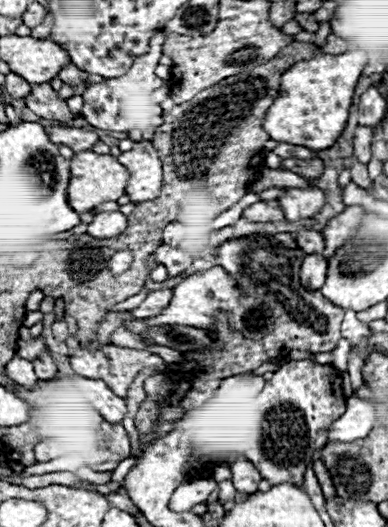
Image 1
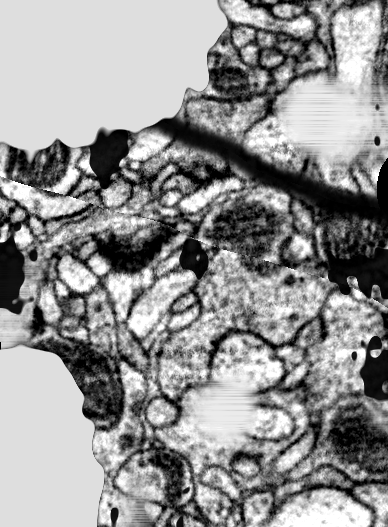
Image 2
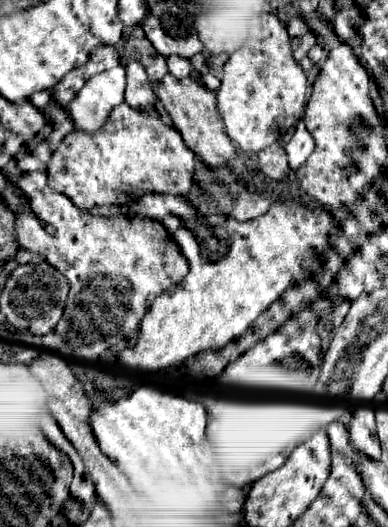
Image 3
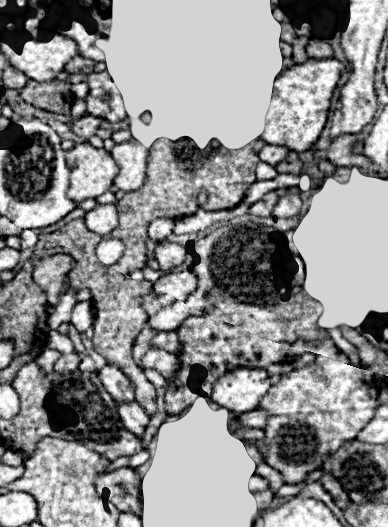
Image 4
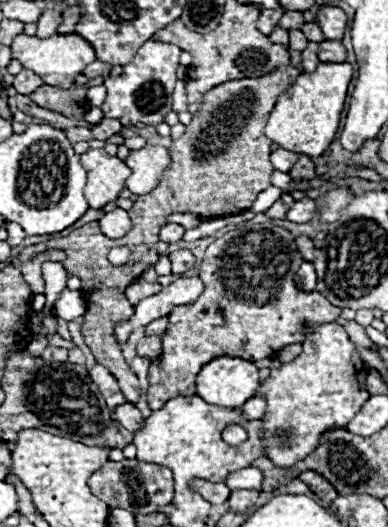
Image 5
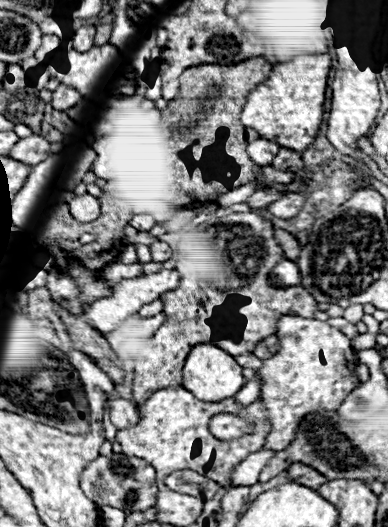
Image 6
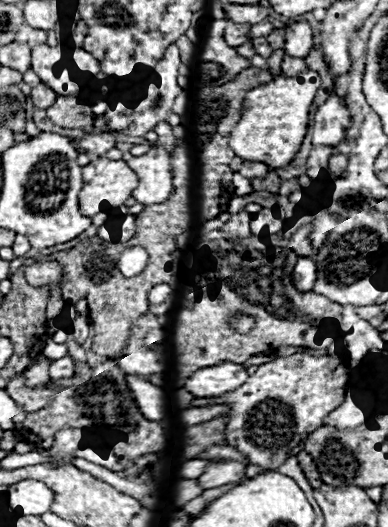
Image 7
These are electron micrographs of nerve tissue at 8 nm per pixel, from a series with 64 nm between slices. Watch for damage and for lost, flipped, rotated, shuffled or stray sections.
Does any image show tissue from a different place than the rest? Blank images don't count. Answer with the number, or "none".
3

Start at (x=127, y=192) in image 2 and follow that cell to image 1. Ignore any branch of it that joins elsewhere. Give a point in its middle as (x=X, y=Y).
(x=106, y=225)

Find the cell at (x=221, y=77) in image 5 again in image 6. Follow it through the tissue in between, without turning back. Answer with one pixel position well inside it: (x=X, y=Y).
(x=208, y=35)

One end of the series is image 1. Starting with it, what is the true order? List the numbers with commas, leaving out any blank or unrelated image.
1, 7, 4, 5, 6, 2

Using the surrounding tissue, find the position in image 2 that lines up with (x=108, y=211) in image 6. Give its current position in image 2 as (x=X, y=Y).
(x=138, y=193)

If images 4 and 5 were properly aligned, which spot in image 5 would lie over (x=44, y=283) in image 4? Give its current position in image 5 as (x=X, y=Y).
(x=32, y=278)

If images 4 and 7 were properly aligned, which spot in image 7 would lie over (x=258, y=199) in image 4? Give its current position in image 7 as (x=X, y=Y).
(x=236, y=212)

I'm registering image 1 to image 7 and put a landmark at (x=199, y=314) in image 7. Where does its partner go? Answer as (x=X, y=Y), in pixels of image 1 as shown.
(x=213, y=321)

